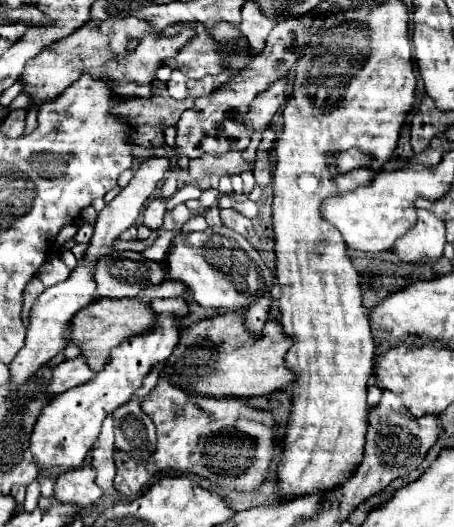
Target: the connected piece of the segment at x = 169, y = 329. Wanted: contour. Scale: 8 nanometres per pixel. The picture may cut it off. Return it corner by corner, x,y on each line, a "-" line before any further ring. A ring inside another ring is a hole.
169,297
169,299
153,299
149,305
155,313
155,321
147,333
141,333
139,337
131,337
131,341
125,341
119,345
119,349
111,351
111,361
95,373
95,377
83,385
77,385
75,389
69,389
61,393
59,397
53,397
47,403
47,409
39,415
39,421
35,423
33,435
31,435
31,453
33,461
37,465
45,467
63,467
63,469
77,469
83,465
87,453
93,449
101,423
107,417
107,411
111,413
127,403
131,399
131,393
141,387
145,375
159,363
165,363
167,357
173,353
175,345
179,343
181,325
179,319
189,311
185,297

